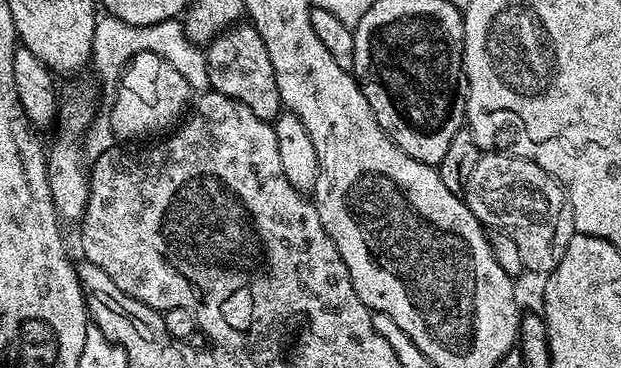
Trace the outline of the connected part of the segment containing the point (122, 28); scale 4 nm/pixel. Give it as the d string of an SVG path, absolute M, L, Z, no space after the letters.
M112 16L98 17L93 37L92 69L97 69L97 78L105 90L112 91L121 82L126 71L126 63L139 53L157 53L169 61L186 78L193 92L210 89L205 63L205 50L187 36L184 25L177 18L168 18L159 24L132 26Z

